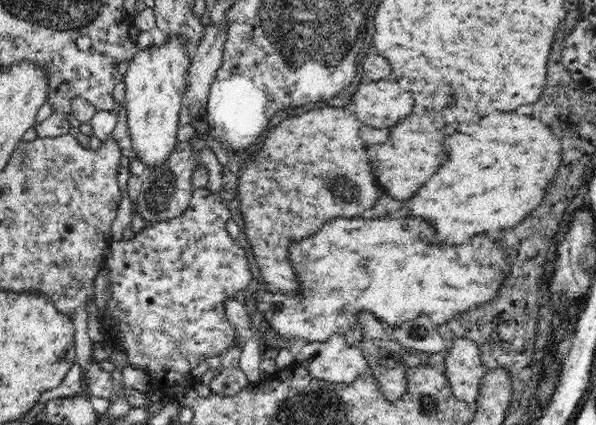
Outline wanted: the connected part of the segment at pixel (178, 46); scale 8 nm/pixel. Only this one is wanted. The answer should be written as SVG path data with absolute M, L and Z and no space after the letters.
M182 35L180 40L172 40L166 42L162 48L148 48L148 50L140 50L134 54L132 60L128 63L127 71L124 77L125 84L125 109L127 116L127 125L130 130L131 143L137 158L141 160L142 164L148 166L149 169L154 166L162 166L164 160L174 153L176 144L178 143L176 136L178 136L179 112L184 107L185 92L187 88L187 72L191 64L189 54L184 50Z

